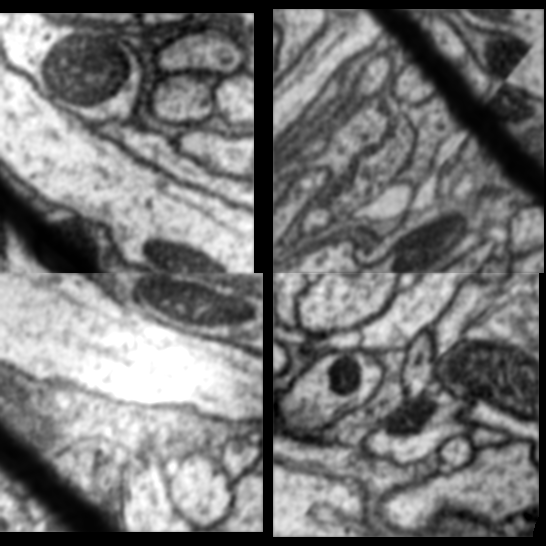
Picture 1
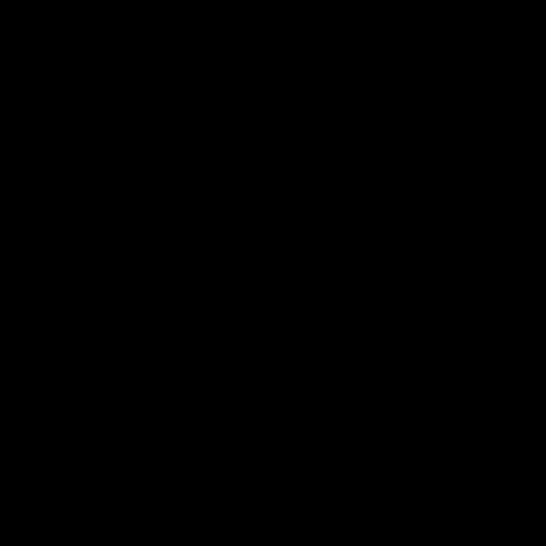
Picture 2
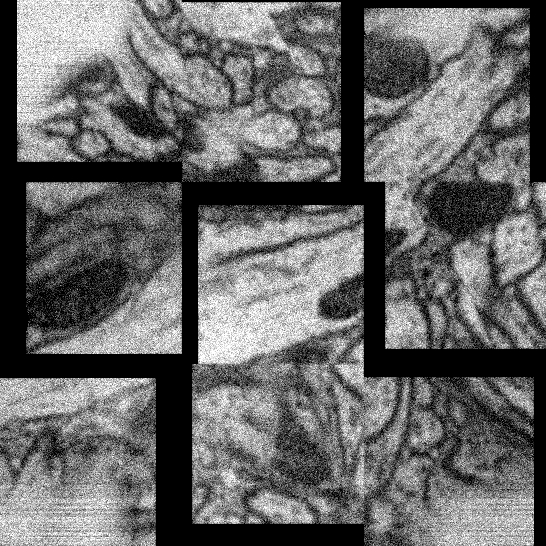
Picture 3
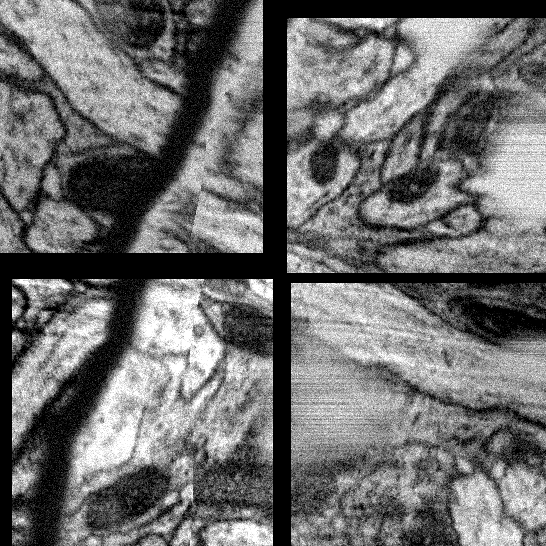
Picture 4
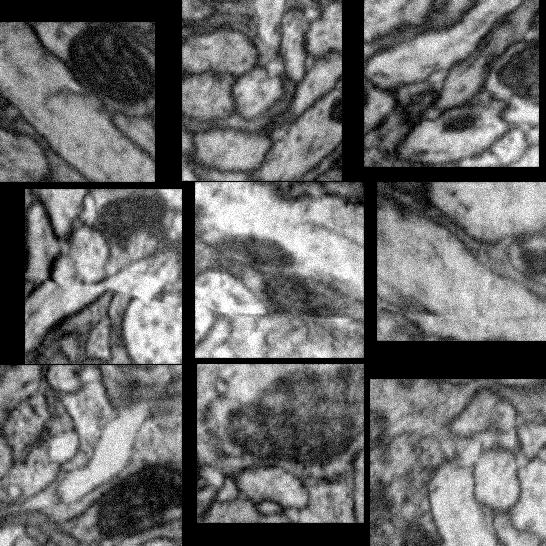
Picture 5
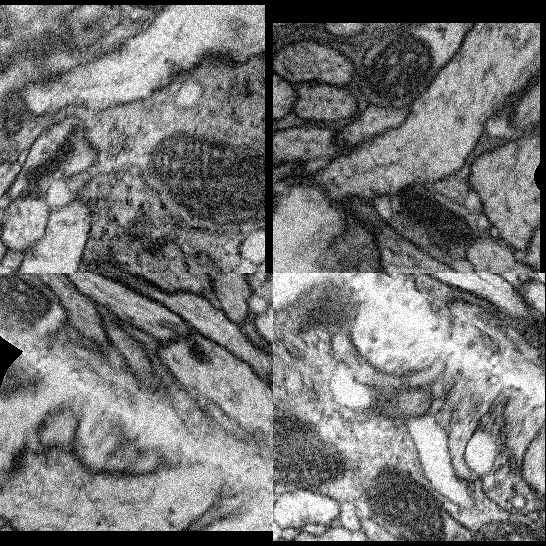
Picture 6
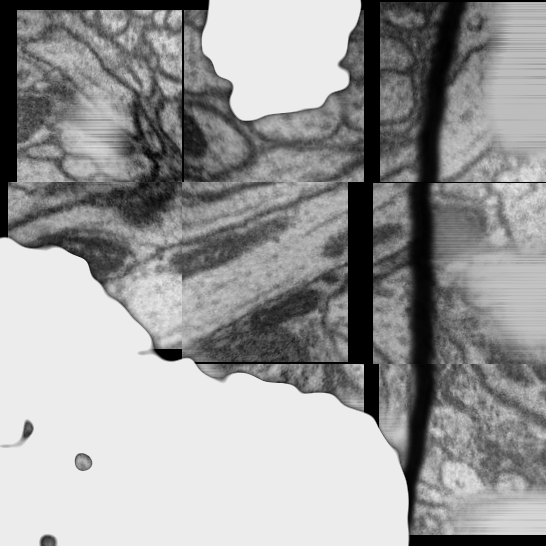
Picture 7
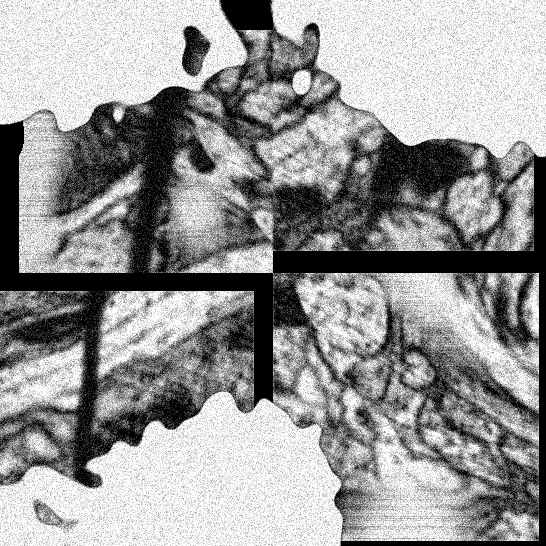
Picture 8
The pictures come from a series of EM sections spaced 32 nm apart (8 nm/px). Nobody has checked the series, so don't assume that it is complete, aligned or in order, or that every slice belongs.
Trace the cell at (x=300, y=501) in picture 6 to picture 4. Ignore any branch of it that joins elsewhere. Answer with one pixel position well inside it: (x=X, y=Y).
(x=224, y=540)

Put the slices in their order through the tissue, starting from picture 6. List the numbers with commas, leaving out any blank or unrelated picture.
6, 5, 8, 4, 1, 3, 7

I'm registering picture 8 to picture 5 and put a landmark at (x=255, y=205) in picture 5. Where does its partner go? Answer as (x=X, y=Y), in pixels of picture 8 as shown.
(x=277, y=159)

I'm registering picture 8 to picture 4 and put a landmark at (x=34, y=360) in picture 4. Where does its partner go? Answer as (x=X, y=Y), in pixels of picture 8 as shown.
(x=532, y=382)

